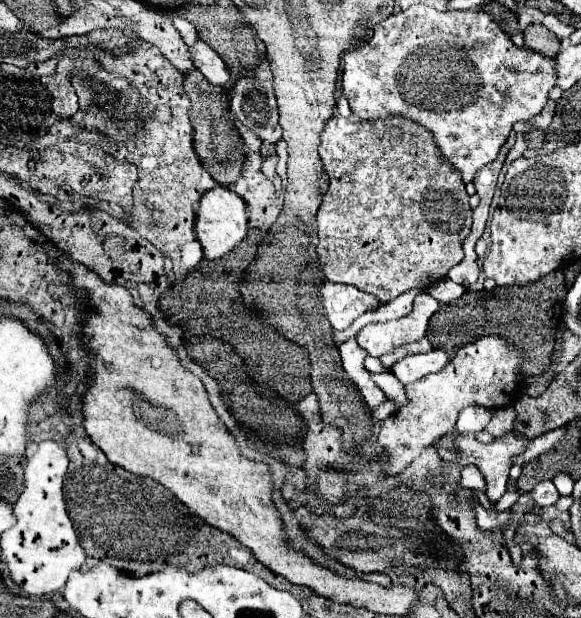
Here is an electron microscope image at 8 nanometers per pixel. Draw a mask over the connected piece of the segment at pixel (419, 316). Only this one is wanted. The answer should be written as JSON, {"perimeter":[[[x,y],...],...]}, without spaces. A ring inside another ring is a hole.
{"perimeter":[[[421,292],[415,302],[413,310],[393,322],[373,322],[367,324],[357,332],[357,344],[367,350],[371,356],[379,358],[397,346],[421,340],[425,336],[429,318],[439,308],[439,302],[429,296],[427,292]]]}

